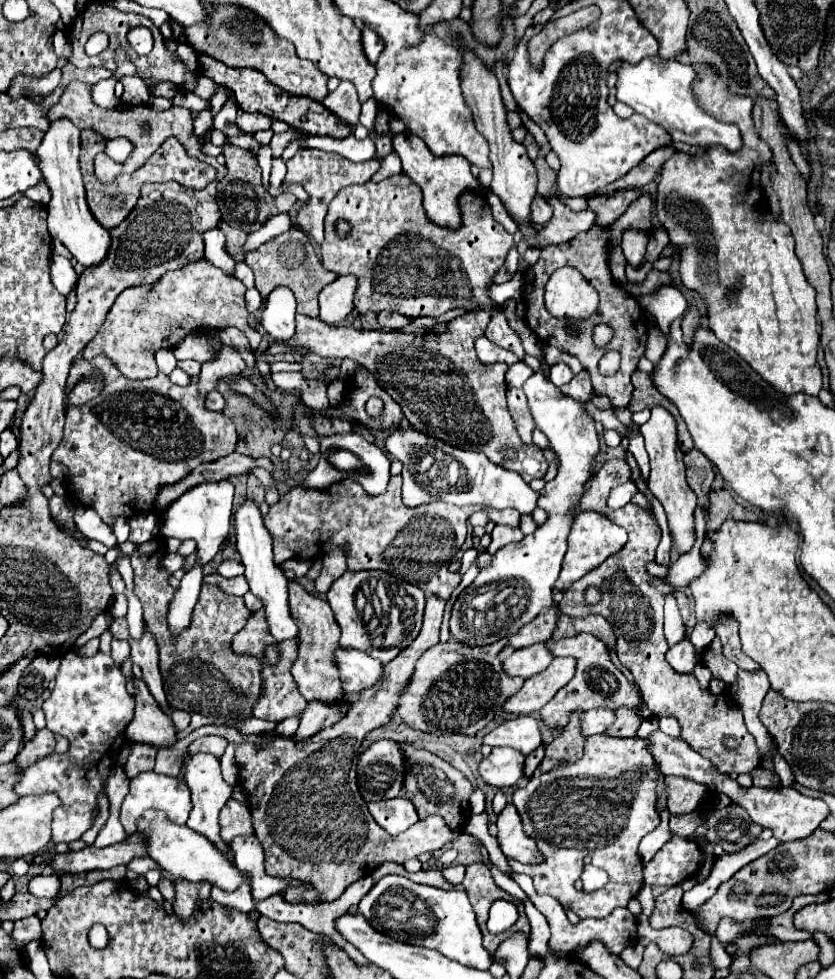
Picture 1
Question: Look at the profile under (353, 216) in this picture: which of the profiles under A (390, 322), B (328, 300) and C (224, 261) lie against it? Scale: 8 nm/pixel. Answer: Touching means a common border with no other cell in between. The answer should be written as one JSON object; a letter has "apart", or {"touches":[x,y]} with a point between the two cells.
{"A":{"touches":[389,311]},"B":{"touches":[355,287]},"C":"apart"}

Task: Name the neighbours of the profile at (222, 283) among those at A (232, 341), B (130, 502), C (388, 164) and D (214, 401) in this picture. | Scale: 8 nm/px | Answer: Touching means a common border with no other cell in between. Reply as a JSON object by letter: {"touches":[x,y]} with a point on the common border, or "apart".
{"A":{"touches":[239,330]},"B":{"touches":[117,369]},"C":"apart","D":"apart"}

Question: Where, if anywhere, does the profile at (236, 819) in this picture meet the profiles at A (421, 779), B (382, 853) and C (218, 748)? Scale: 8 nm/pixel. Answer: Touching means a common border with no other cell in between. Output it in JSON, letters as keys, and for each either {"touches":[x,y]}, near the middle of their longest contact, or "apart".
{"A":"apart","B":{"touches":[251,819]},"C":"apart"}

